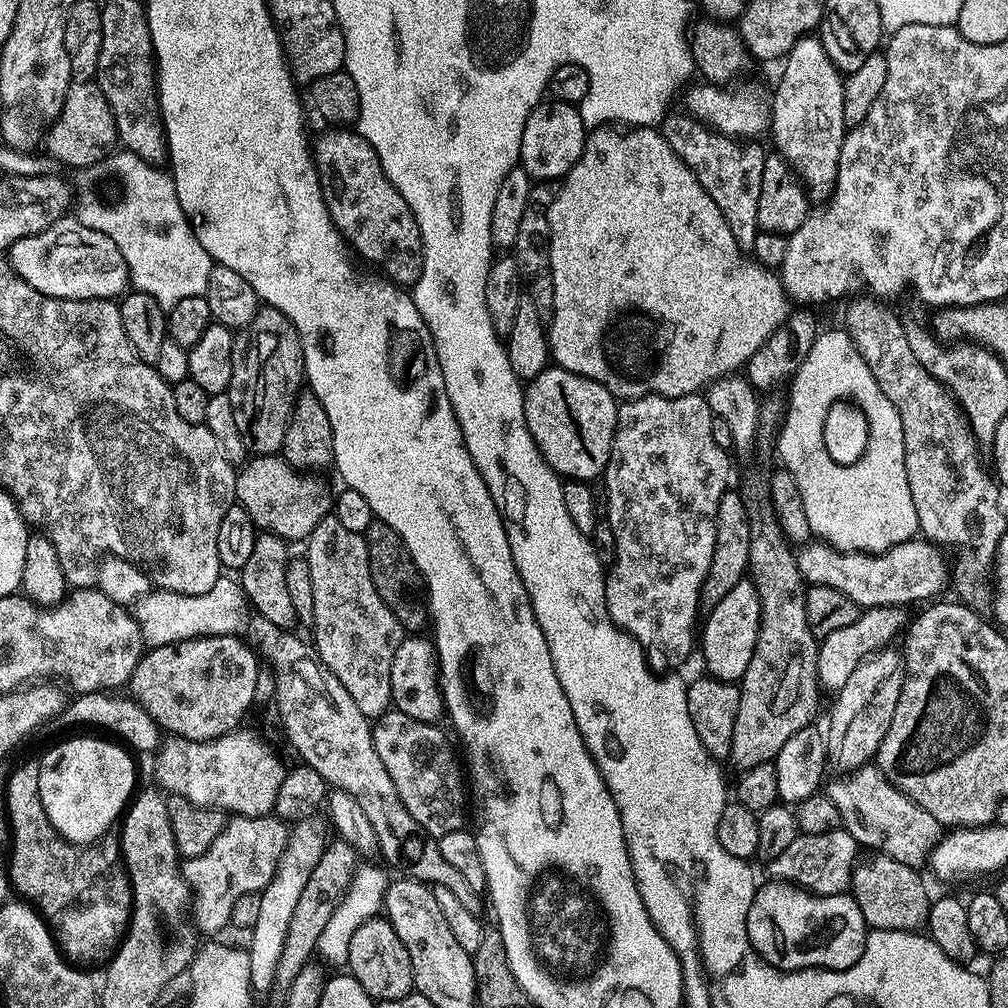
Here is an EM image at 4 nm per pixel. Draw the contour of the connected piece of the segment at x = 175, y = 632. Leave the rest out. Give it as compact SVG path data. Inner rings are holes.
M221 574L218 582L206 590L206 594L178 594L153 590L146 598L134 605L134 615L140 626L140 633L148 648L166 646L199 636L230 636L243 633L244 623L250 616L250 605L239 579L232 580L228 574Z

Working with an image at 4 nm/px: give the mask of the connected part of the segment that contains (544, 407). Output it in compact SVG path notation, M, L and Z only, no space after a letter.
M549 366L542 374L535 376L527 385L524 393L526 424L538 450L547 453L548 447L552 444L553 450L556 451L556 457L553 455L550 460L552 468L561 477L569 480L596 482L603 477L616 433L617 407L616 397L610 394L610 390L606 390L606 386L590 378L582 378L582 374L574 374L570 370L555 366Z

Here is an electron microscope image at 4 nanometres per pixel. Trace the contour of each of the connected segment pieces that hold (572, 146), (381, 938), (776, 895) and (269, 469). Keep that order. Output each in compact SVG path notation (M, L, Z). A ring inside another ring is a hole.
M545 98L526 118L526 130L522 130L520 164L524 172L536 182L556 182L564 177L578 162L586 139L585 117L575 103Z
M375 916L358 930L354 930L350 938L350 954L348 955L347 971L352 971L351 979L370 999L377 1002L406 998L414 990L414 971L411 970L410 954L406 954L406 946L402 946L402 938L394 934L394 926L383 916Z
M767 883L757 887L750 914L746 914L749 940L765 964L784 972L800 968L842 970L862 958L870 929L852 895L818 896L797 884Z
M253 455L237 471L236 504L246 510L253 526L260 532L269 532L289 542L307 541L320 517L329 515L330 496L328 500L326 489L320 488L316 492L315 486L304 480L307 479L290 467L283 455Z

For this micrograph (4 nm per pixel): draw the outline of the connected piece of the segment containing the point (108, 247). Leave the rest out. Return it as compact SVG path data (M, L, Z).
M74 218L54 222L46 230L14 242L6 259L34 290L63 300L110 300L119 297L130 284L122 250L106 234L90 230Z

